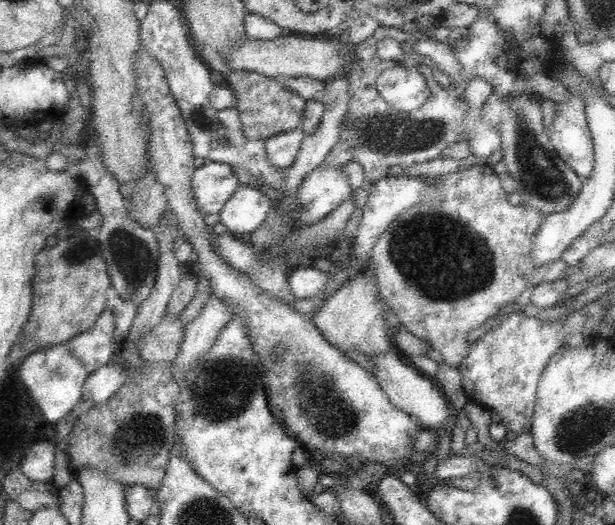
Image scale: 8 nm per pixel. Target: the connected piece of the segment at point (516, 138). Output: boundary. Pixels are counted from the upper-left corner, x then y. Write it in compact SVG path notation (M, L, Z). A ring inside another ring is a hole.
M525 92L514 96L491 95L484 105L483 113L487 123L498 125L502 163L515 180L515 192L521 196L521 204L534 207L547 216L569 209L581 189L582 180L556 154L543 126L541 100L540 96Z

